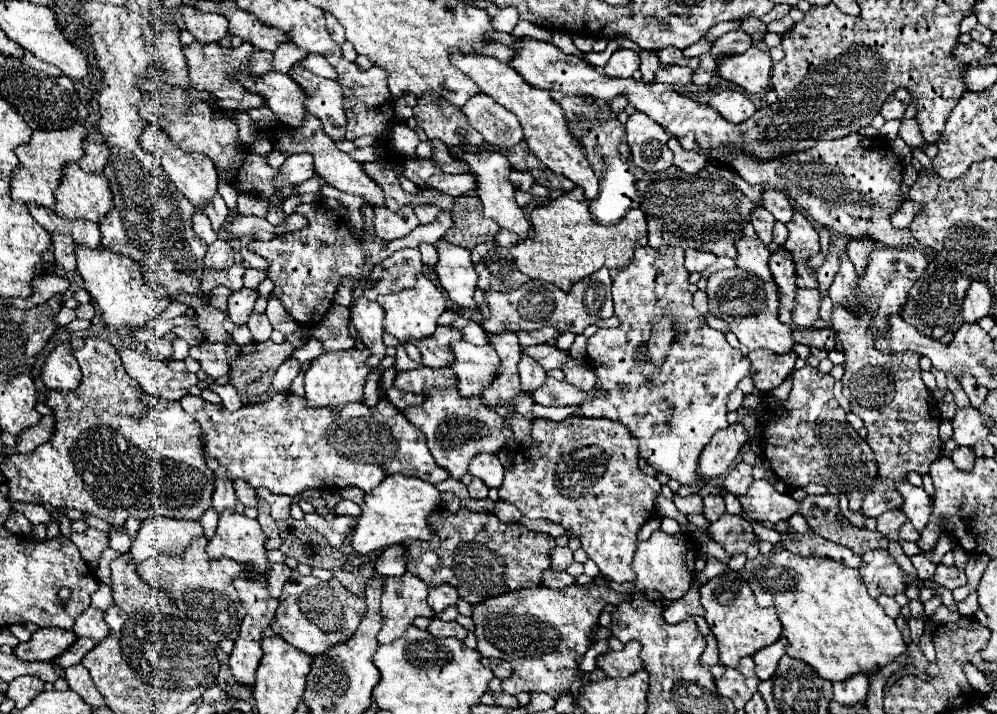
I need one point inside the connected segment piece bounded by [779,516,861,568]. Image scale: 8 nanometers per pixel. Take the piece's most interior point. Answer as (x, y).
(800, 539)

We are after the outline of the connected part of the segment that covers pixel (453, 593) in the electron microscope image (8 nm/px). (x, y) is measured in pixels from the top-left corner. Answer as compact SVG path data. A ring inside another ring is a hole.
M441 584L441 586L429 588L427 602L433 608L433 612L441 612L445 606L455 604L457 600L459 600L459 594L457 594L457 590L451 584Z

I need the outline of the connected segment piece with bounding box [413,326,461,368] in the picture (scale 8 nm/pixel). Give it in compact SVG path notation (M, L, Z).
M437 326L437 330L419 340L413 342L421 354L421 364L423 366L431 366L431 368L441 368L441 366L449 366L451 364L451 350L447 350L447 344L461 340L459 332L455 332L453 326Z

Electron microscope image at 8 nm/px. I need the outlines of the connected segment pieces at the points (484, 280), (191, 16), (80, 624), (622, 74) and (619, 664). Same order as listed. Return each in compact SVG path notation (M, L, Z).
M497 246L473 268L479 274L477 288L481 288L481 290L509 292L509 290L517 290L529 282L529 278L515 266L509 248Z
M179 4L175 12L181 16L185 30L195 36L197 42L209 44L227 36L227 18L215 12L203 12L195 6Z
M87 608L73 626L77 636L87 636L95 642L101 642L109 634L109 626L105 622L105 612L97 608Z
M617 50L605 66L605 74L611 78L631 78L639 68L639 54L633 50Z
M631 640L619 652L607 650L605 654L599 654L597 666L611 678L623 678L623 676L635 674L637 670L643 668L643 664L639 660L639 642Z

